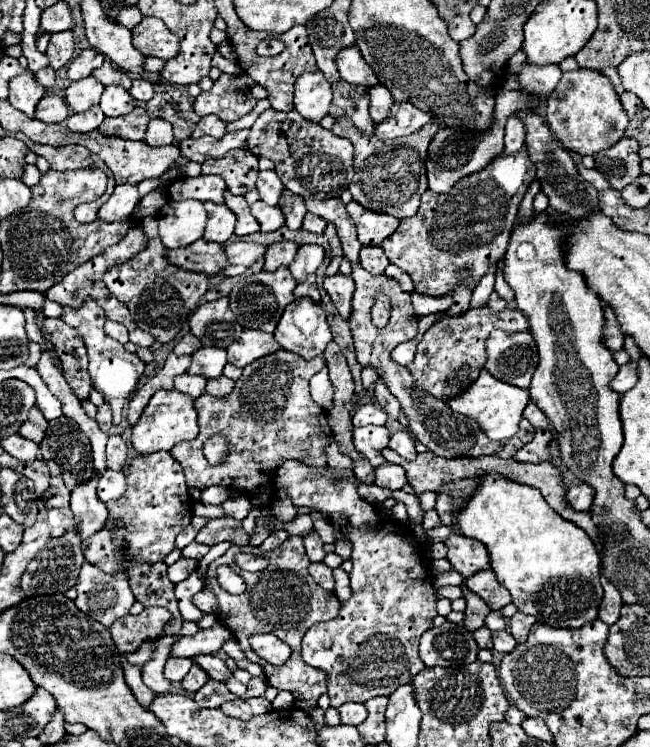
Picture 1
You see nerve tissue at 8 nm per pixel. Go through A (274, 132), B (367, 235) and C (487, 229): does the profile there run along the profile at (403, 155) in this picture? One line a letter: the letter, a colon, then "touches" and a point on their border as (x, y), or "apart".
A: touches (353, 153)
B: touches (375, 211)
C: touches (417, 209)

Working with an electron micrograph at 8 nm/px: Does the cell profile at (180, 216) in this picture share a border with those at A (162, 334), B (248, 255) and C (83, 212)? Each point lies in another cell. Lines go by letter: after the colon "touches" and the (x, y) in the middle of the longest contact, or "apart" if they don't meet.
A: touches (159, 234)
B: apart
C: apart

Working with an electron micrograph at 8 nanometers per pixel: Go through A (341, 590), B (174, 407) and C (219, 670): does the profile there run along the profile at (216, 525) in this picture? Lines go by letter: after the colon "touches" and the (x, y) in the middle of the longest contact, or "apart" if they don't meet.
A: apart
B: apart
C: apart

